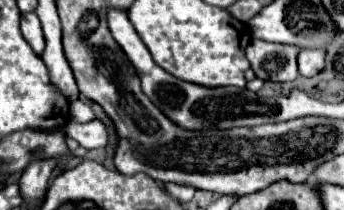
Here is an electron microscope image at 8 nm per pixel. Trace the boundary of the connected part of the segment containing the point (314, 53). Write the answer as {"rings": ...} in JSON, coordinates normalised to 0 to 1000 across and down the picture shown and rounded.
{"rings":[[[945,229],[933,238],[875,238],[863,295],[869,295],[869,352],[875,362],[916,362],[939,324],[945,286]]]}

